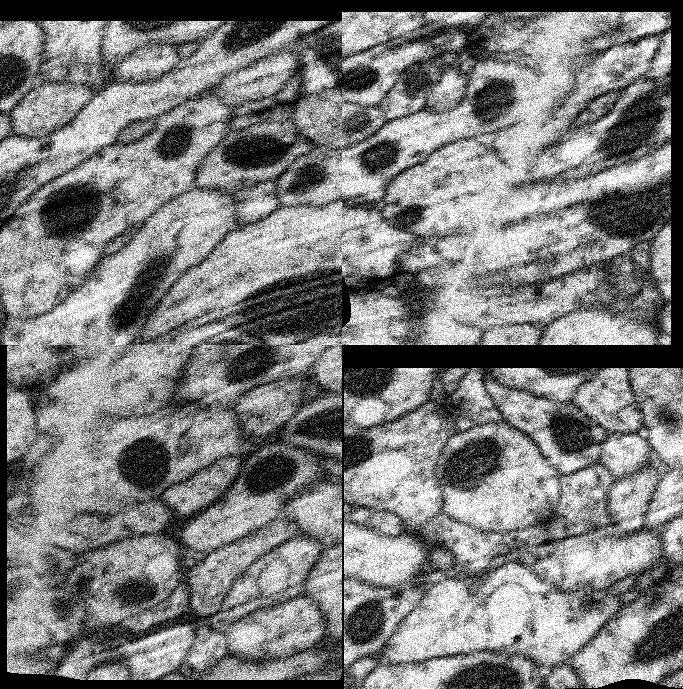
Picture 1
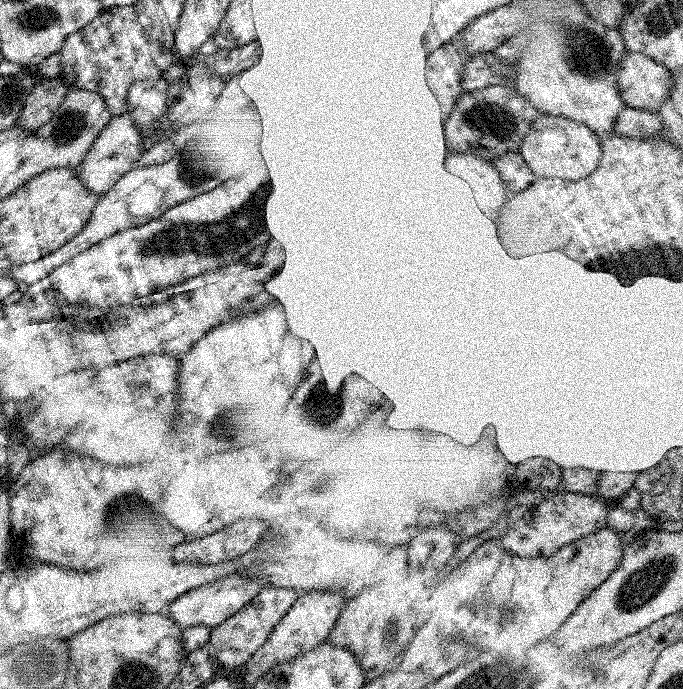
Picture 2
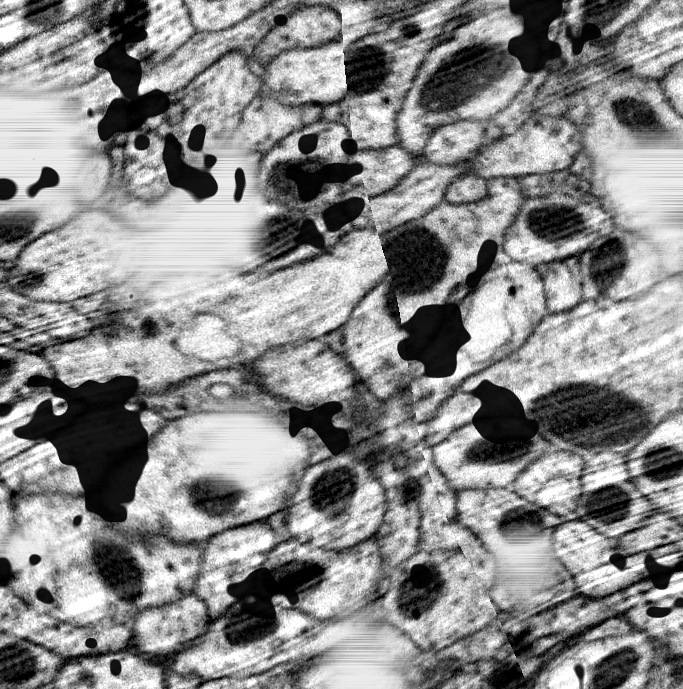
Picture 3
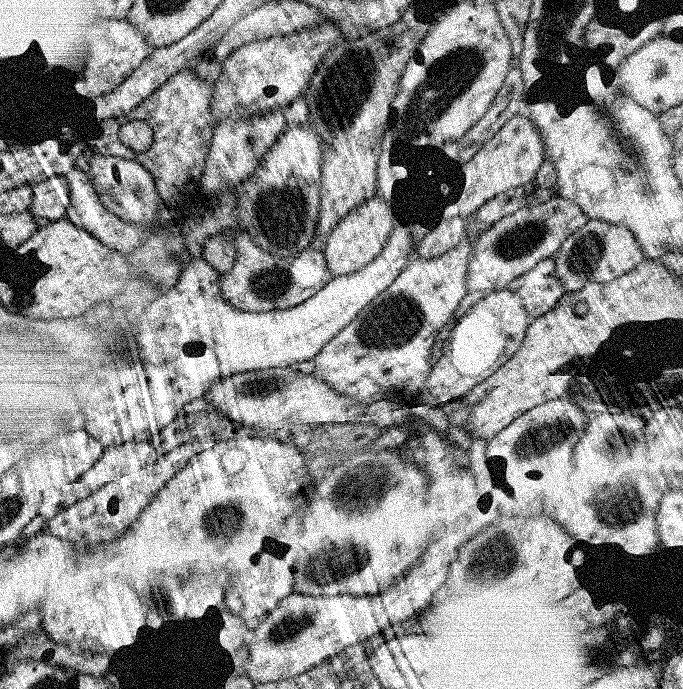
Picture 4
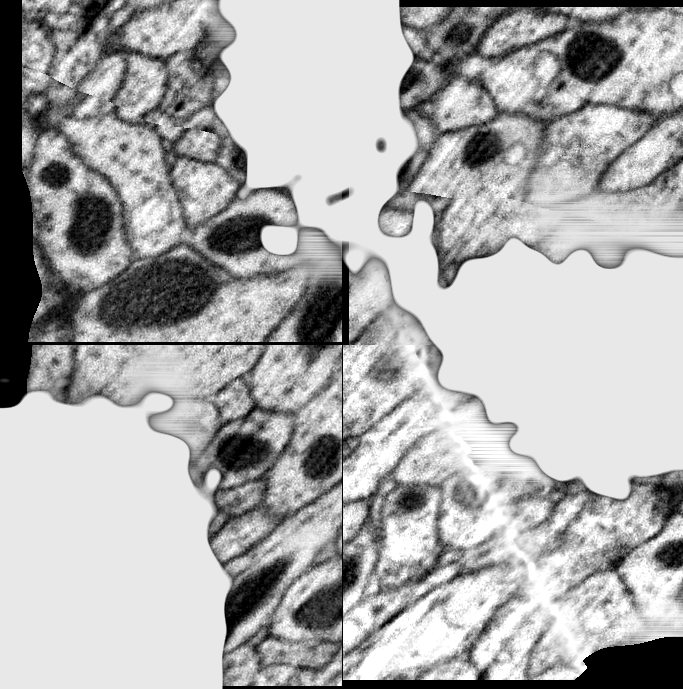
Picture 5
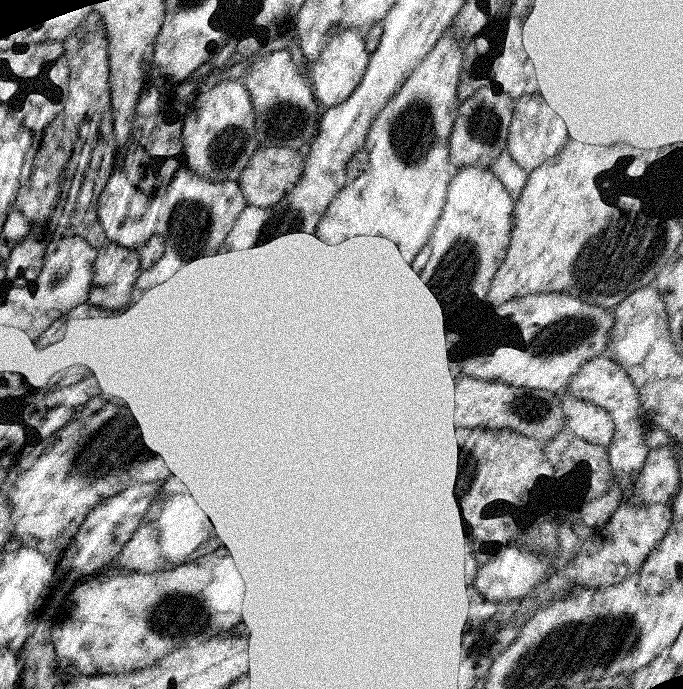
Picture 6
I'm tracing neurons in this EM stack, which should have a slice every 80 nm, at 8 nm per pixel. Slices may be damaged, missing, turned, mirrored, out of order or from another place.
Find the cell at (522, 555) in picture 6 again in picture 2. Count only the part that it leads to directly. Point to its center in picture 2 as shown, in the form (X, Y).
(431, 549)

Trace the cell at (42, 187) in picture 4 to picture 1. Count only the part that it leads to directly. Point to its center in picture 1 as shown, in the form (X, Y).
(447, 94)

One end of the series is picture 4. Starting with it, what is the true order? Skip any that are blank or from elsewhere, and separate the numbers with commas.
4, 3, 1, 5, 2, 6

